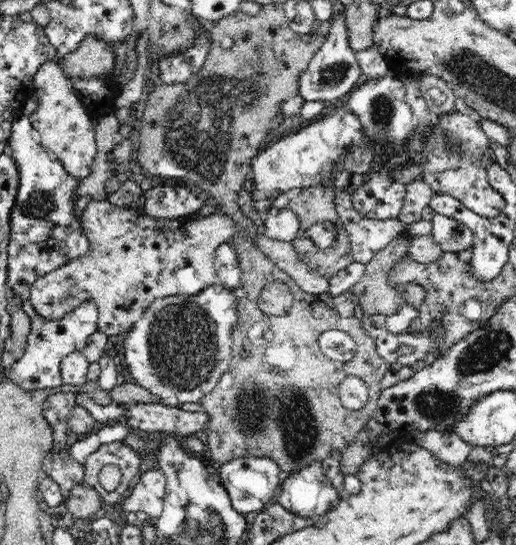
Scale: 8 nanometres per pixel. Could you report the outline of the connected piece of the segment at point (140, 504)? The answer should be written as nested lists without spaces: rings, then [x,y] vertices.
[[[148,470],[142,473],[131,494],[124,498],[122,510],[126,513],[142,510],[152,518],[156,518],[163,509],[165,486],[166,477],[159,470]]]

